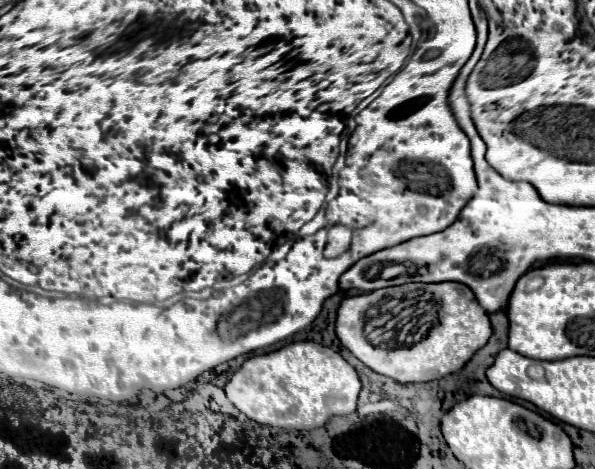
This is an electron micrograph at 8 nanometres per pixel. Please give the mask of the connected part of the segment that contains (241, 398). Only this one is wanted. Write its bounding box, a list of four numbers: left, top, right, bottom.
[224,343,360,429]

